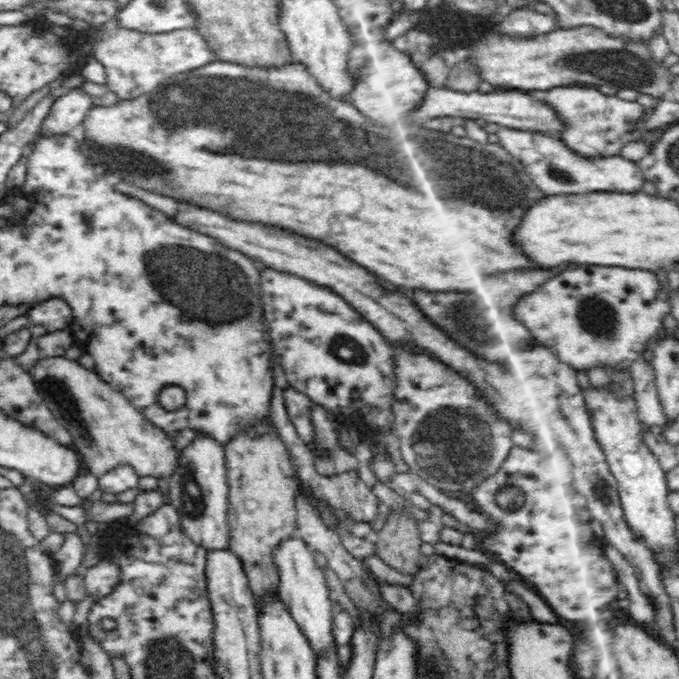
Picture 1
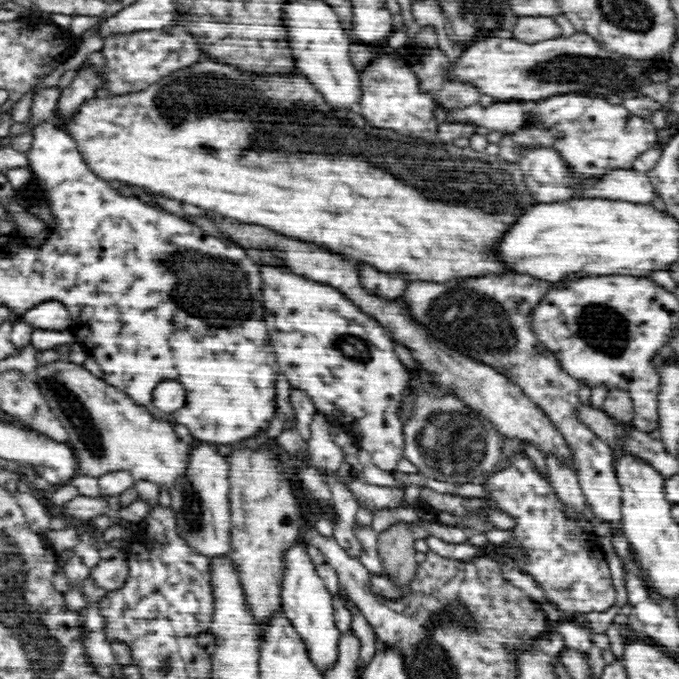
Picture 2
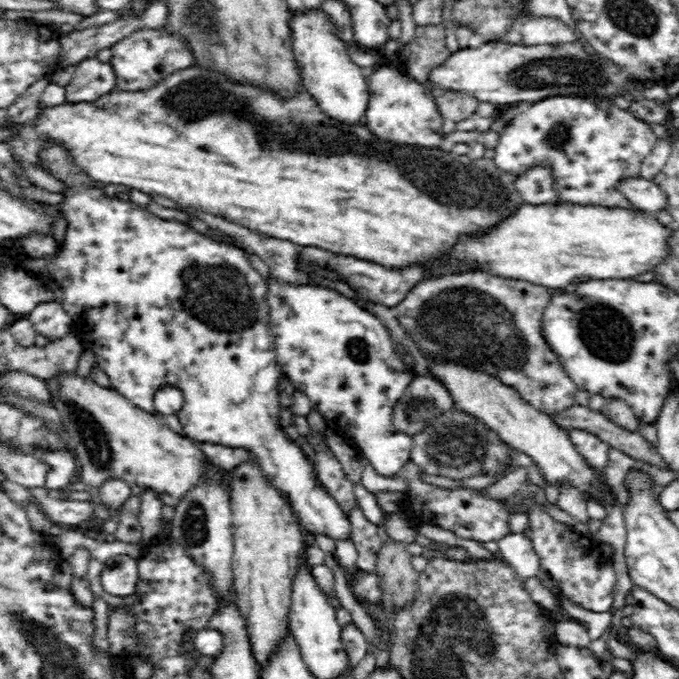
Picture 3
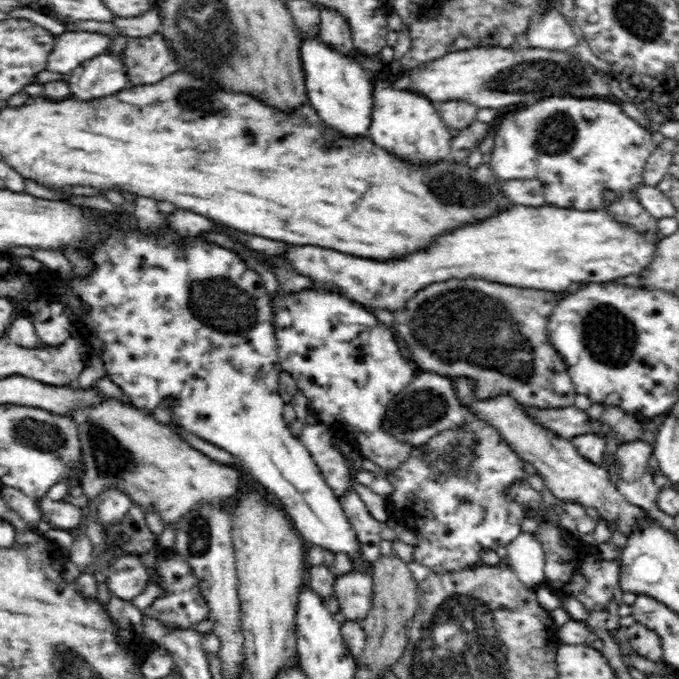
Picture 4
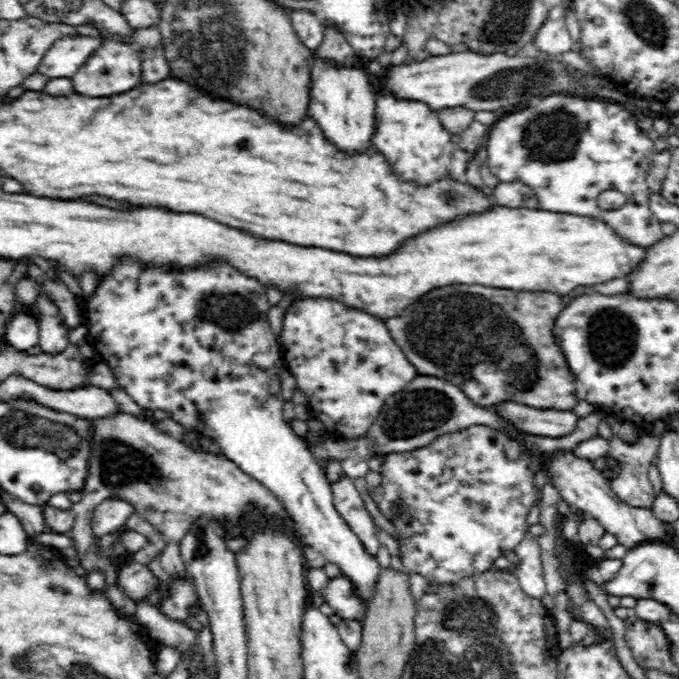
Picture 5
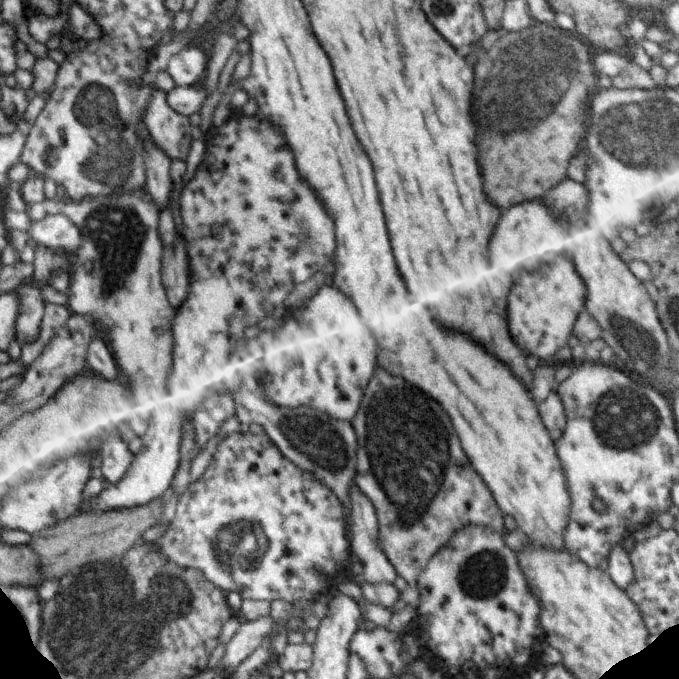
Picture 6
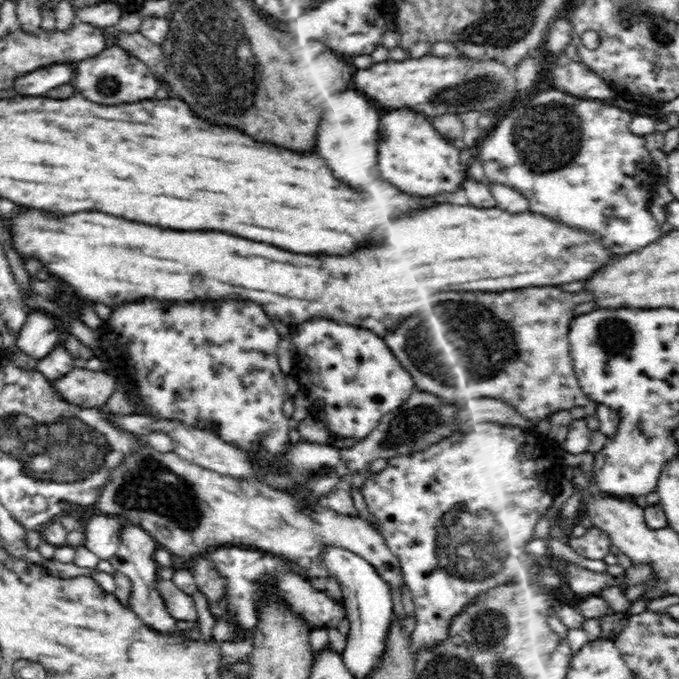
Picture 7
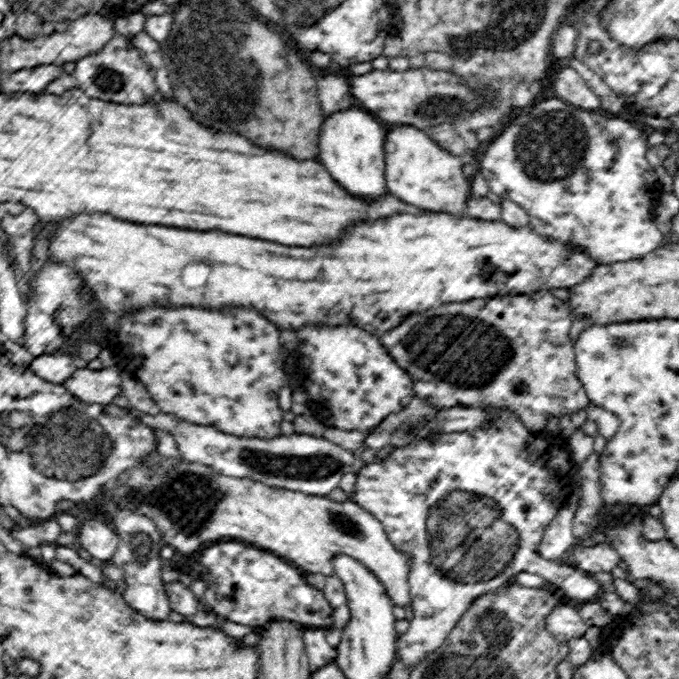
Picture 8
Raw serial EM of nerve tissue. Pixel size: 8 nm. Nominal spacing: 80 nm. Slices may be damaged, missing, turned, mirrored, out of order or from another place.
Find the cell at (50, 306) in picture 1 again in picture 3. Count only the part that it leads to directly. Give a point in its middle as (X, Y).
(50, 320)

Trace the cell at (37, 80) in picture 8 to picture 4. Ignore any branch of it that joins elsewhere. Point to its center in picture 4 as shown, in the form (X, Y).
(72, 49)

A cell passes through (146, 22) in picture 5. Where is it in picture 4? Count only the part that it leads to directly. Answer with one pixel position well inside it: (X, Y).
(124, 4)

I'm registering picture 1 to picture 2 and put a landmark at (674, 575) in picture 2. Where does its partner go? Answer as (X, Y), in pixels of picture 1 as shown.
(672, 569)

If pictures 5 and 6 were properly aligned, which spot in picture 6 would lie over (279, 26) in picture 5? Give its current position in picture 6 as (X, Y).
(575, 132)

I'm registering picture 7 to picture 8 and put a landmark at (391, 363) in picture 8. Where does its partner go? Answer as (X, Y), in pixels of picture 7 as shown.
(393, 369)

